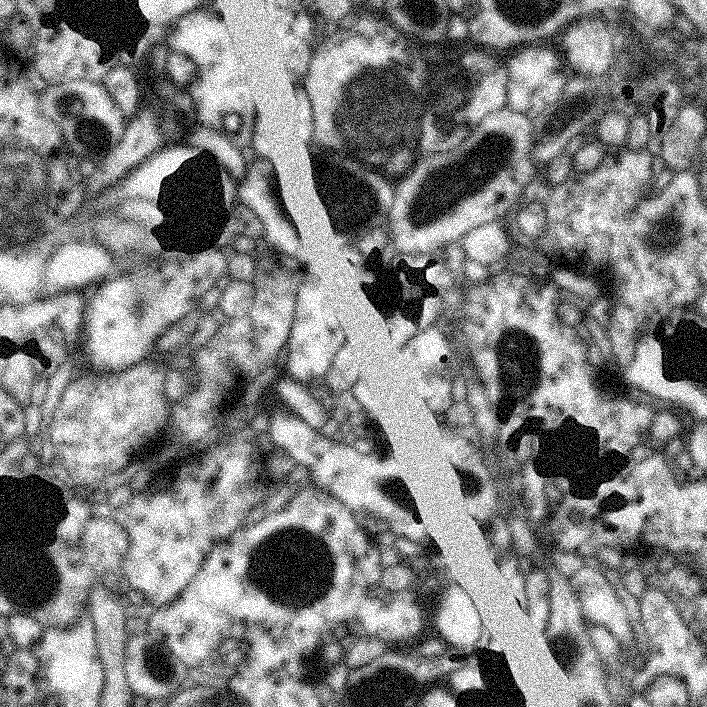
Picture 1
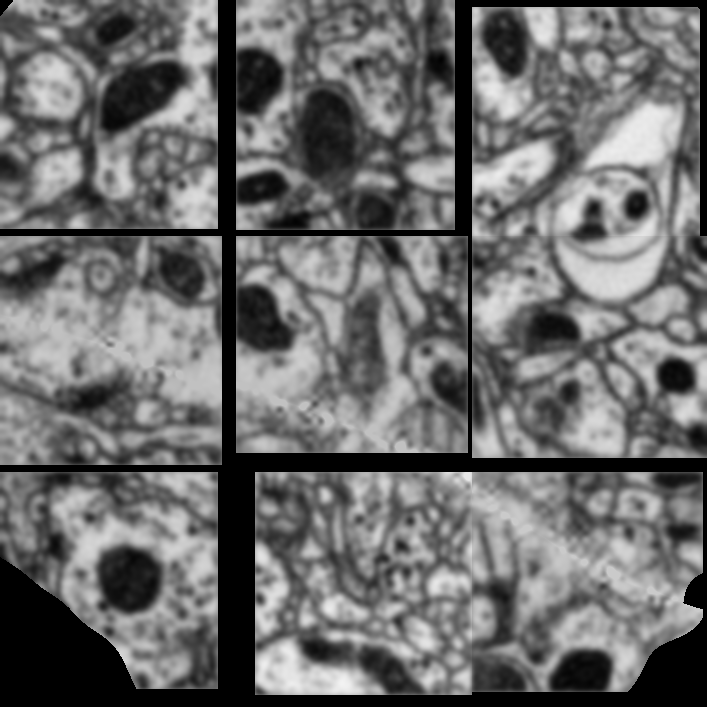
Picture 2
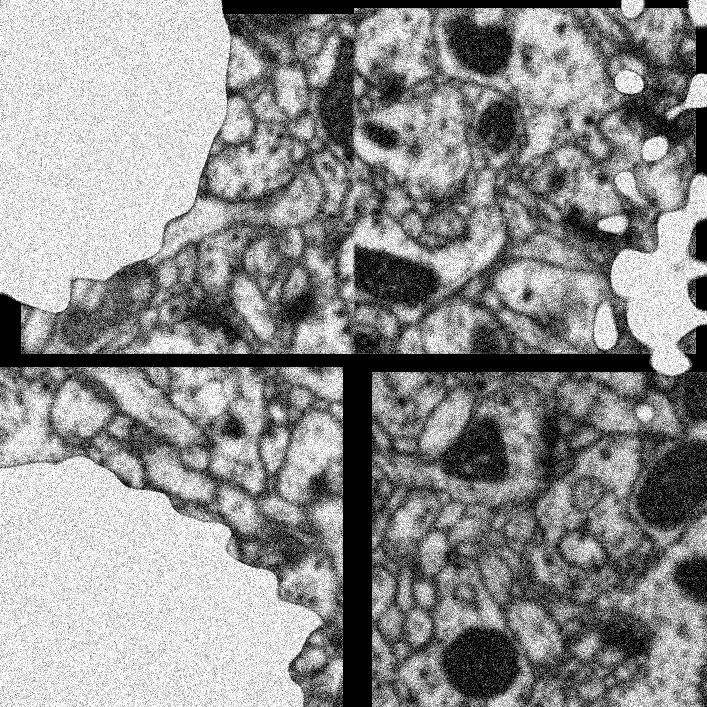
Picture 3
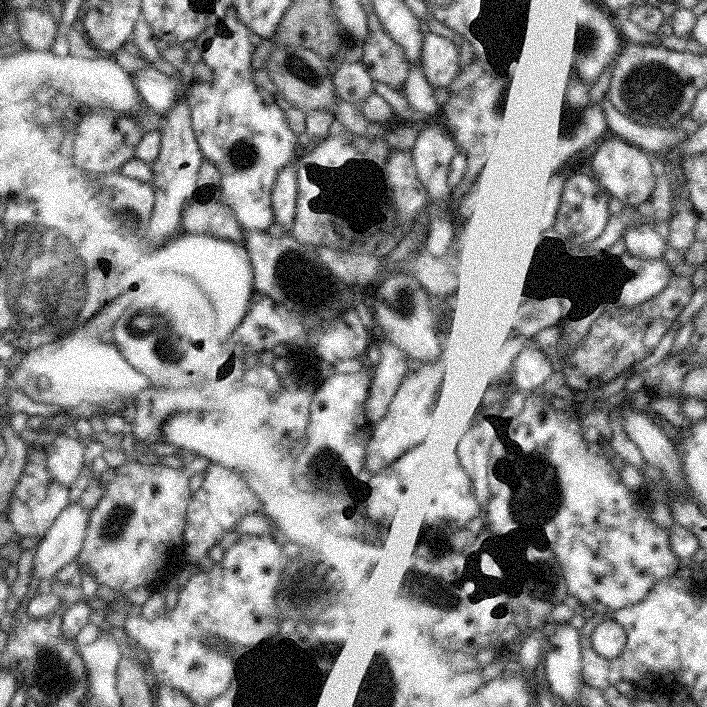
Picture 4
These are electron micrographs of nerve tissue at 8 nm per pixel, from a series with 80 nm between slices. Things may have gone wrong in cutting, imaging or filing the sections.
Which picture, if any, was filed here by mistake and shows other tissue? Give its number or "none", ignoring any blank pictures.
none

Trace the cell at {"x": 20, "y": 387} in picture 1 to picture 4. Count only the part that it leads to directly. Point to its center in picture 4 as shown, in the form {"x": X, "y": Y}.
{"x": 64, "y": 458}

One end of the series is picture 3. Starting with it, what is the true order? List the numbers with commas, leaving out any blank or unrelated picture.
3, 2, 4, 1

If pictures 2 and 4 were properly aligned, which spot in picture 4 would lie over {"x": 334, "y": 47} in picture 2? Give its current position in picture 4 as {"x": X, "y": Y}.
{"x": 244, "y": 636}

